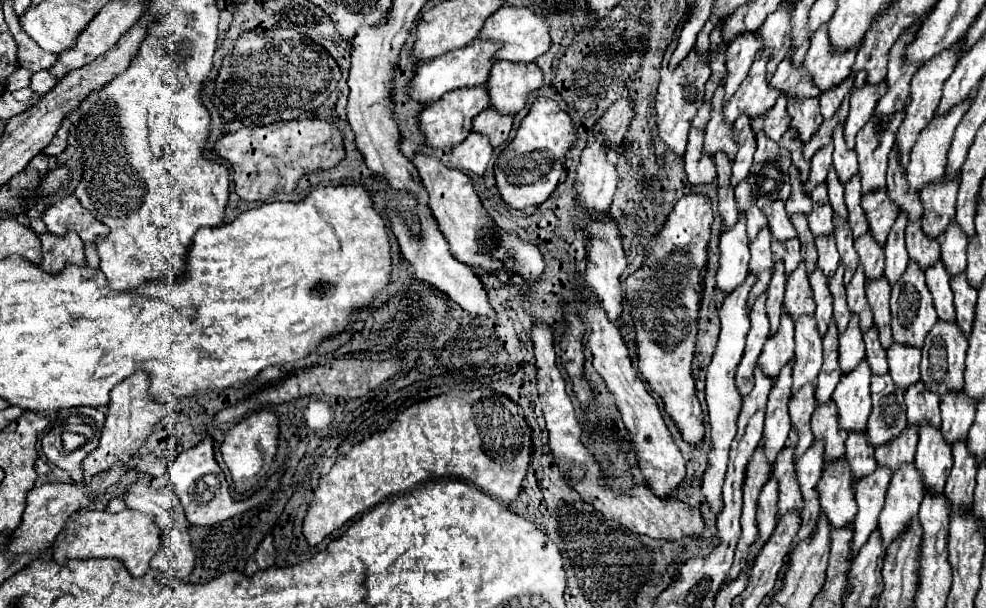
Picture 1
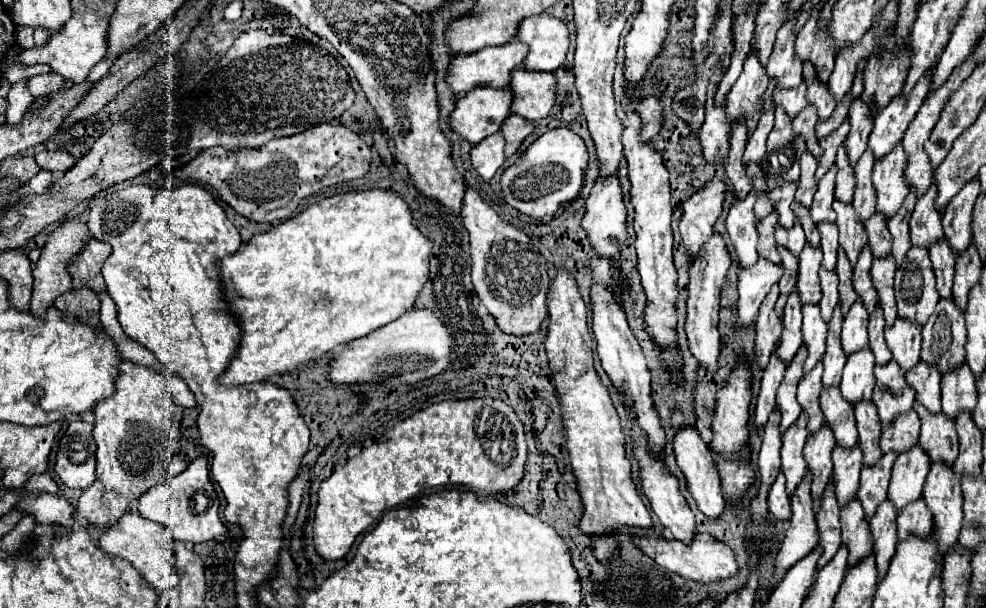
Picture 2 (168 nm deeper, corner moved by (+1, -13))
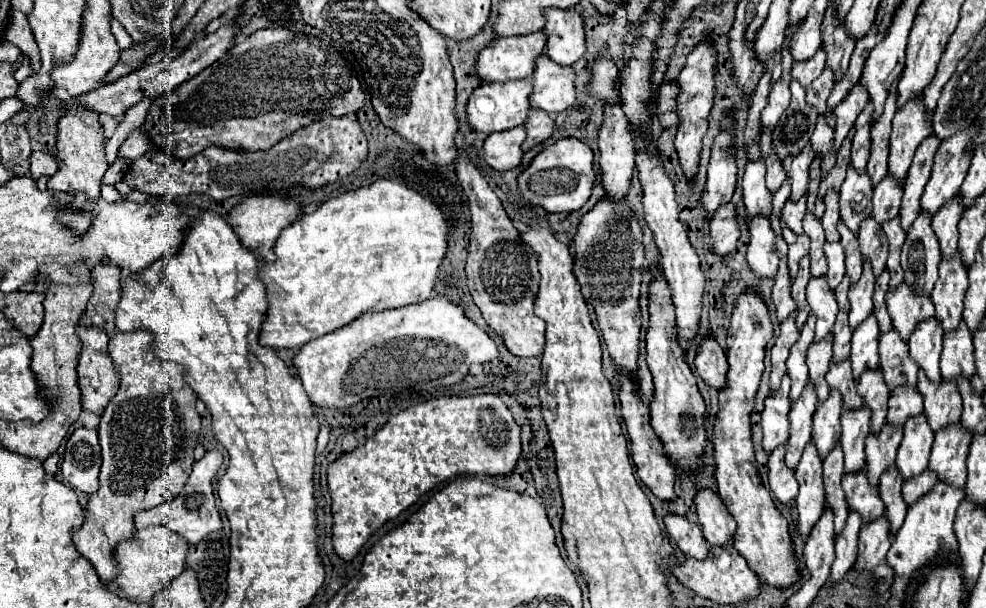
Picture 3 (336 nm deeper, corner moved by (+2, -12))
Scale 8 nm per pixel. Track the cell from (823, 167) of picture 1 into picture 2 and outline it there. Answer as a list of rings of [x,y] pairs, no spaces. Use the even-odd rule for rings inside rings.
[[[844,122],[844,124],[842,124],[838,130],[834,130],[828,138],[820,140],[822,158],[820,158],[818,168],[816,168],[816,182],[832,168],[832,164],[834,164],[834,154],[836,154],[836,150],[840,148],[840,144],[842,144],[844,138],[846,138],[846,130],[850,130],[850,126],[846,126],[846,122]]]

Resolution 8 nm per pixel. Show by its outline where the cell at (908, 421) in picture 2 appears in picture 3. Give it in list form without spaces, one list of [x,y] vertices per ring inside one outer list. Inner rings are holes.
[[[901,385],[893,389],[889,397],[889,413],[887,413],[887,423],[891,425],[905,425],[905,419],[911,415],[917,415],[923,411],[923,397],[917,387]]]

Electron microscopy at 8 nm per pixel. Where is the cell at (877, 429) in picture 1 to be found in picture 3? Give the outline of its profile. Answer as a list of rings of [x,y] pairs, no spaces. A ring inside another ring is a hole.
[[[895,329],[881,333],[879,357],[879,365],[885,373],[889,389],[895,389],[897,385],[917,385],[919,367],[909,355],[909,345],[901,339]]]

